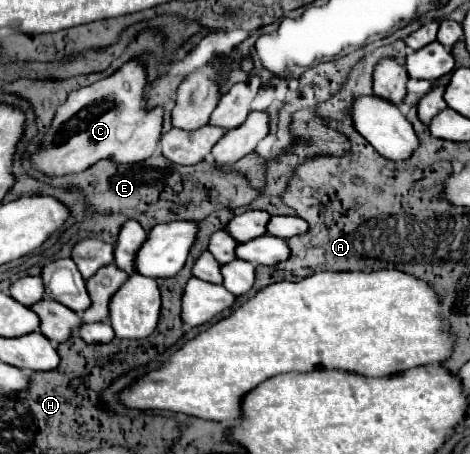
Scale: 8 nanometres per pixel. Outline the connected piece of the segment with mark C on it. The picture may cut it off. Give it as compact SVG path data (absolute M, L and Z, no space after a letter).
M133 57L113 75L77 89L57 109L53 125L43 139L41 151L33 155L33 163L49 175L79 173L99 159L111 157L119 163L141 163L157 149L163 131L163 107L145 107L147 69L143 57Z

